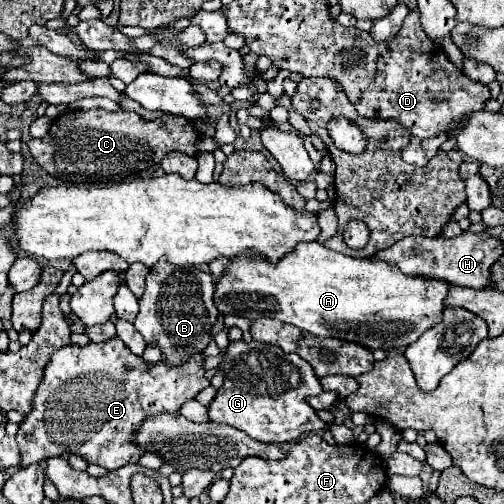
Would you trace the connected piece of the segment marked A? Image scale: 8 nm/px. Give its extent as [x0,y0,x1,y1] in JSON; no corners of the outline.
[214,241,448,351]

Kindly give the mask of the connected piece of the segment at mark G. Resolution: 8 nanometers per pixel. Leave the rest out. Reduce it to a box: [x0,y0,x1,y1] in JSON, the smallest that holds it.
[208,339,326,443]

